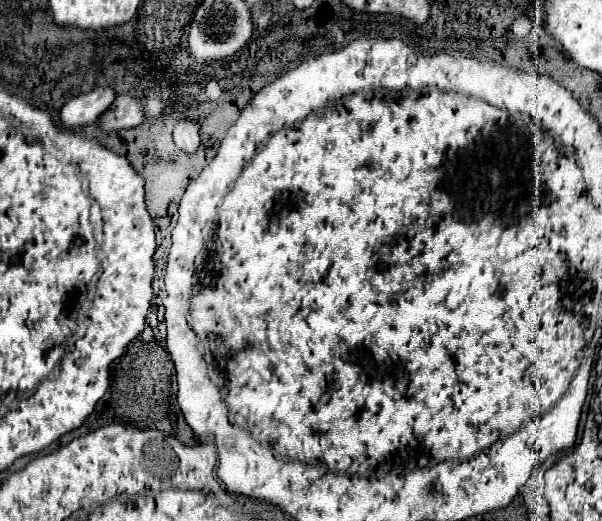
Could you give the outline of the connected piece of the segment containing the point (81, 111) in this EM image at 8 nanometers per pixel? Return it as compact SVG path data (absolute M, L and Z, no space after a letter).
M98 87L90 93L76 95L62 107L62 123L72 129L72 127L84 127L92 123L96 117L100 117L114 101L116 93L112 87Z

